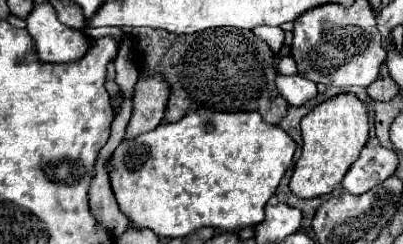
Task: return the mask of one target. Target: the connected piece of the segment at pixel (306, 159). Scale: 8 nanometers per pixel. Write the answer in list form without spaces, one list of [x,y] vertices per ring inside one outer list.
[[[351,93],[337,95],[317,105],[301,121],[303,151],[295,163],[289,189],[293,195],[303,199],[313,199],[329,195],[345,177],[351,163],[359,157],[361,149],[369,137],[369,117],[365,105]]]

